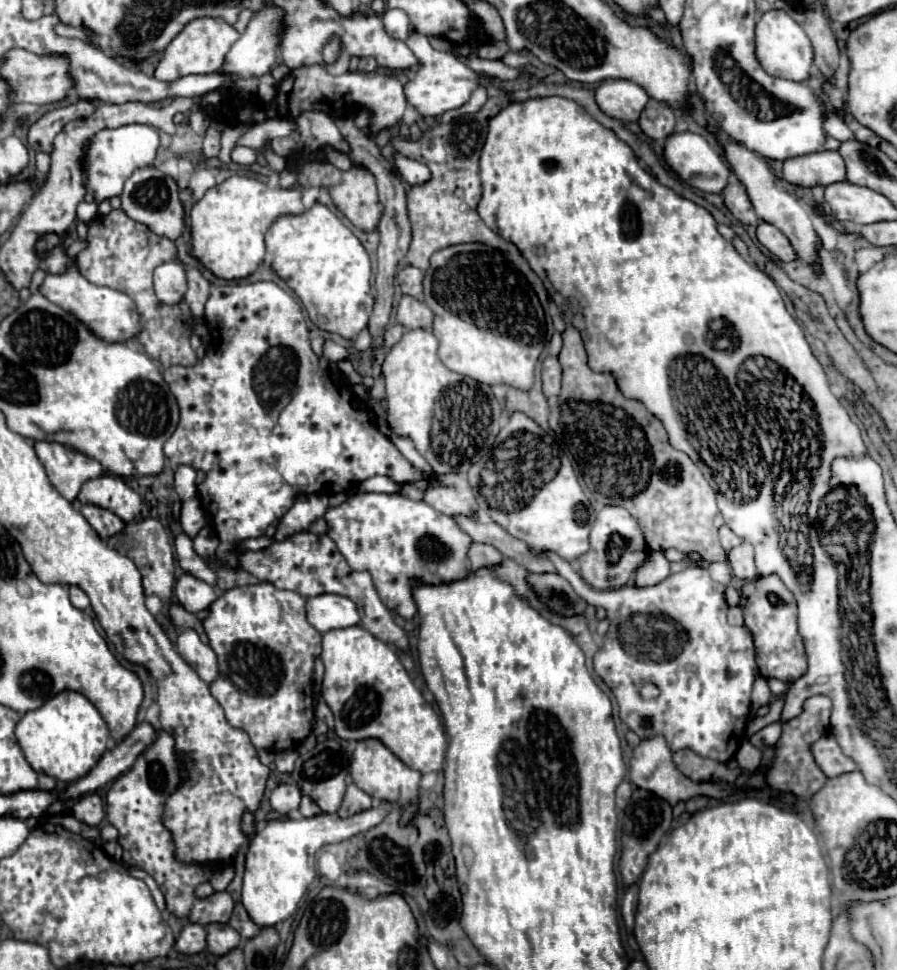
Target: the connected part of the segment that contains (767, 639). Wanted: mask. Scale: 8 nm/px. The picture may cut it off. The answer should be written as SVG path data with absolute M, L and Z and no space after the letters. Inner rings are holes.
M769 575L745 583L741 597L745 625L753 633L755 641L759 673L763 677L777 677L783 681L799 679L807 671L807 657L803 641L797 633L797 605L793 593L783 585L783 581L777 575Z

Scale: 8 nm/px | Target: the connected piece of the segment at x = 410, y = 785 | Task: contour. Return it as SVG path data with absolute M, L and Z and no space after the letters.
M363 739L357 741L353 757L351 757L351 765L349 765L349 775L353 779L353 783L363 789L365 793L369 793L375 799L387 799L393 803L403 803L405 809L405 817L403 821L409 821L415 813L415 805L417 805L417 789L419 789L419 779L421 773L407 767L399 757L395 757L379 739Z

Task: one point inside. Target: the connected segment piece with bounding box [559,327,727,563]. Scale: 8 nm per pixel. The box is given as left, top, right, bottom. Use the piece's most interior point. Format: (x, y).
(623, 451)

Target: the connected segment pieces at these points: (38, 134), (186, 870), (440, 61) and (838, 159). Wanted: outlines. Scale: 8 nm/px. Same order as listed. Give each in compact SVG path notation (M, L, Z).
M79 99L79 101L73 103L73 105L59 107L59 109L53 109L53 111L49 111L49 113L45 113L39 121L35 121L35 123L29 127L29 133L27 133L27 143L29 143L29 147L35 147L35 149L37 149L37 147L43 147L43 149L53 147L55 135L57 135L69 121L75 121L75 119L81 119L81 117L89 117L93 111L95 111L93 101Z
M157 729L157 739L133 763L133 767L117 777L107 791L107 821L117 827L123 847L123 863L147 871L165 895L167 909L177 917L189 917L193 923L229 923L235 901L229 893L213 893L207 899L195 899L195 887L211 877L211 869L197 863L181 863L173 857L173 841L161 823L163 803L181 783L175 741L169 733Z
M387 9L383 13L381 21L383 21L387 33L393 39L405 41L409 45L409 49L413 51L413 55L417 57L417 61L419 61L413 79L409 79L407 85L405 85L405 95L407 95L407 101L415 105L415 109L421 117L439 117L445 111L459 109L461 105L465 105L469 101L471 93L479 87L479 75L473 69L463 65L453 53L441 53L441 51L433 49L425 35L421 35L417 31L411 31L409 29L409 17L407 17L405 11Z
M817 151L787 159L783 163L783 177L789 183L801 187L815 187L815 185L827 187L831 183L845 181L847 169L843 157L837 151Z

